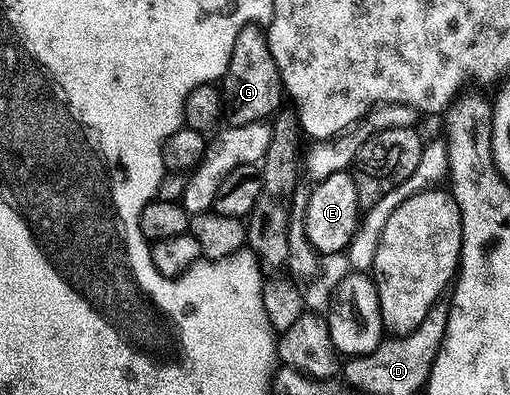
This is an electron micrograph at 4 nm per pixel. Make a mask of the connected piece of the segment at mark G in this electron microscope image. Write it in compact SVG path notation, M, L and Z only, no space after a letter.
M253 24L246 26L237 36L229 64L221 75L221 114L226 125L244 126L270 119L284 98L283 81L267 47L264 31Z

